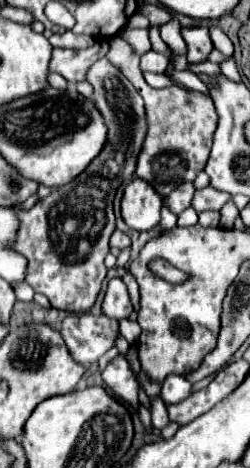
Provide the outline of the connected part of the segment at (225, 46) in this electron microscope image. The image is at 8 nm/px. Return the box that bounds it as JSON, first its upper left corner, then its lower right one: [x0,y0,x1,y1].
[210,27,234,55]

